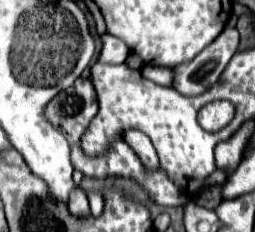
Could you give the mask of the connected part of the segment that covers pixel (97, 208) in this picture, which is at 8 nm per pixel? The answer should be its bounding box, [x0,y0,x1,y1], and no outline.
[87,190,103,216]

